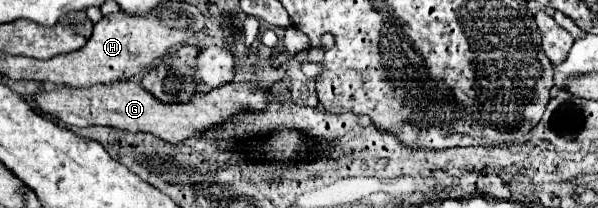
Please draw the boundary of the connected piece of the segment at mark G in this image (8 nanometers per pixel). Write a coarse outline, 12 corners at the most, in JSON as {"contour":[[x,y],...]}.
{"contour":[[130,81],[35,94],[41,112],[71,126],[151,132],[177,144],[265,90],[229,82],[165,104]]}

